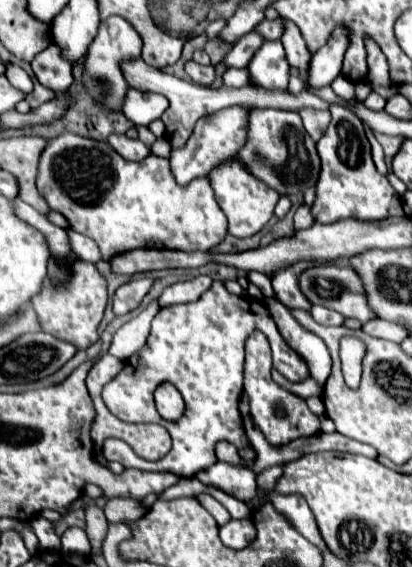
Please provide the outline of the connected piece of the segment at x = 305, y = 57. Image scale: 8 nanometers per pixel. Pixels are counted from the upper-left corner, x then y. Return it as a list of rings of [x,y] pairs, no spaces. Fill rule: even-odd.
[[[283,20],[285,28],[283,28],[283,36],[281,36],[281,42],[283,42],[283,48],[285,48],[285,54],[287,54],[287,60],[291,66],[299,68],[301,70],[301,78],[305,80],[305,74],[307,74],[307,64],[309,64],[309,52],[305,48],[305,40],[301,38],[301,32],[299,28],[291,22],[291,20]]]

